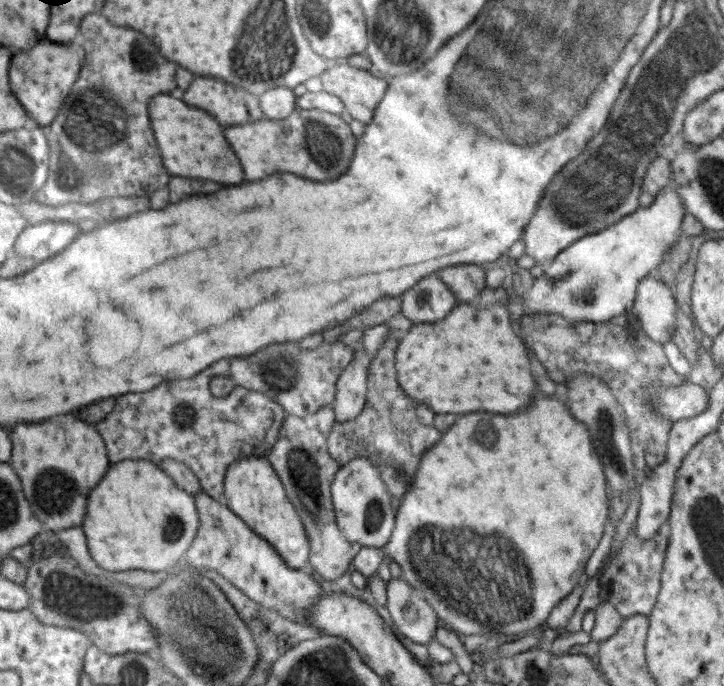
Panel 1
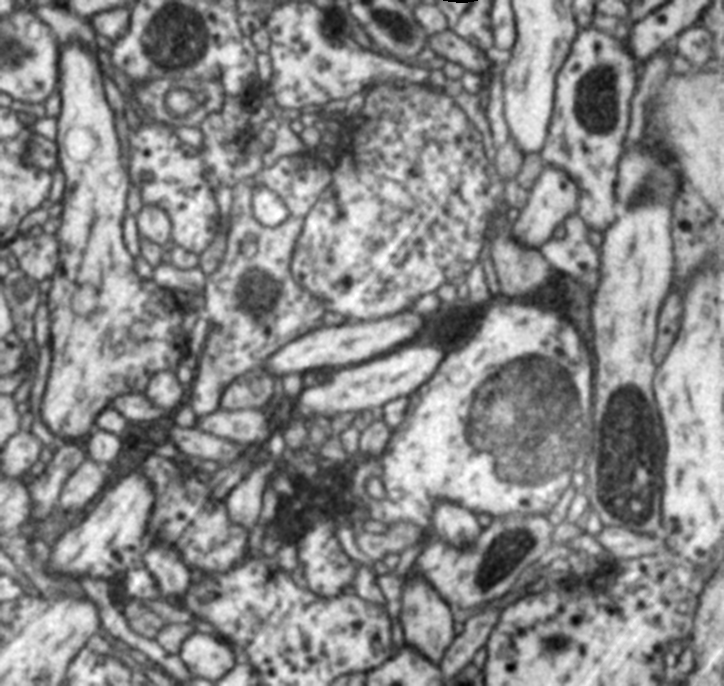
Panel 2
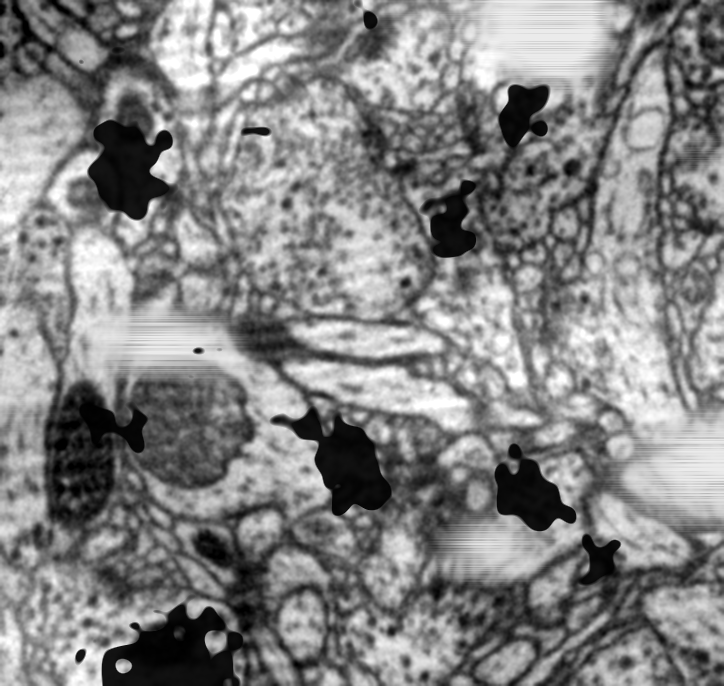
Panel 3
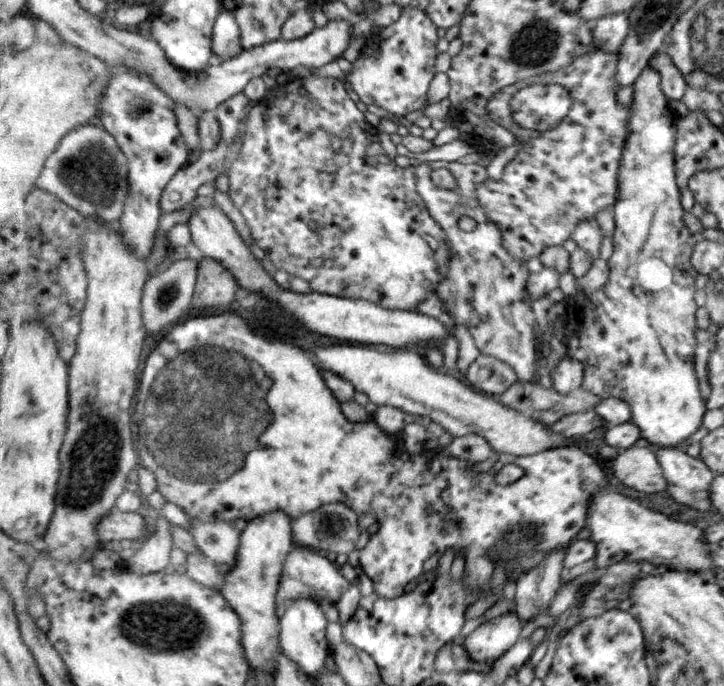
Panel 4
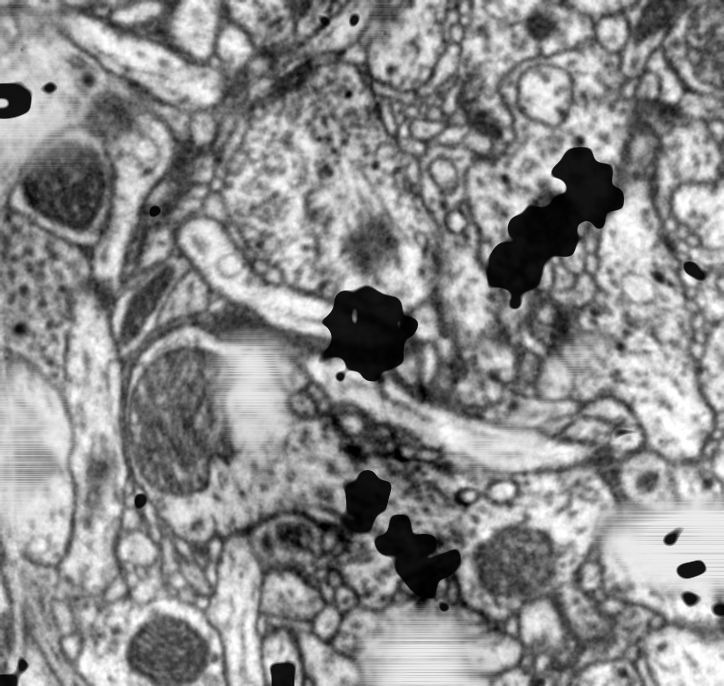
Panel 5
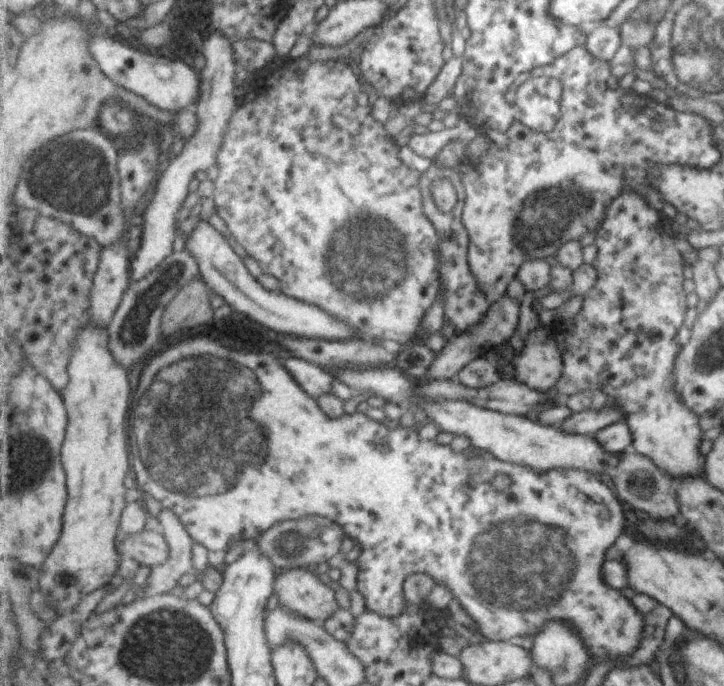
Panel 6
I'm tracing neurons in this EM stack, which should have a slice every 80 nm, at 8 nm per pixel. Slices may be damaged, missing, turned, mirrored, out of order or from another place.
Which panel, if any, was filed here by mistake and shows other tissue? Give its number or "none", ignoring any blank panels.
1

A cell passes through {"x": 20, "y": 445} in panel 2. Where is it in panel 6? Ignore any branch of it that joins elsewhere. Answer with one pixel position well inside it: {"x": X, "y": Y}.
{"x": 723, "y": 470}

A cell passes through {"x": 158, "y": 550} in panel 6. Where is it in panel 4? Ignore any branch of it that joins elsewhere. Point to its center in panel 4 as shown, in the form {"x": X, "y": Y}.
{"x": 118, "y": 526}

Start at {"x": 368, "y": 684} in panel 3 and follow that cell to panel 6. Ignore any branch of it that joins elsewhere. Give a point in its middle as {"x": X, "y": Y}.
{"x": 341, "y": 670}

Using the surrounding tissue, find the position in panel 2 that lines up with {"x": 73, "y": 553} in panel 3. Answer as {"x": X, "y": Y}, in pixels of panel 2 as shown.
{"x": 641, "y": 549}

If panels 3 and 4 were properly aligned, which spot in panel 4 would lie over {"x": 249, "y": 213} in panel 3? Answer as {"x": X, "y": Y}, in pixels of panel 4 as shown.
{"x": 261, "y": 198}

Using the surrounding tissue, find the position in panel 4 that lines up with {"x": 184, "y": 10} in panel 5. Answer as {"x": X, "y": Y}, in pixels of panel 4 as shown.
{"x": 181, "y": 9}

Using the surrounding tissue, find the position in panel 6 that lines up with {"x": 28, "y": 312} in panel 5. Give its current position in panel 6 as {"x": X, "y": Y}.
{"x": 32, "y": 301}

